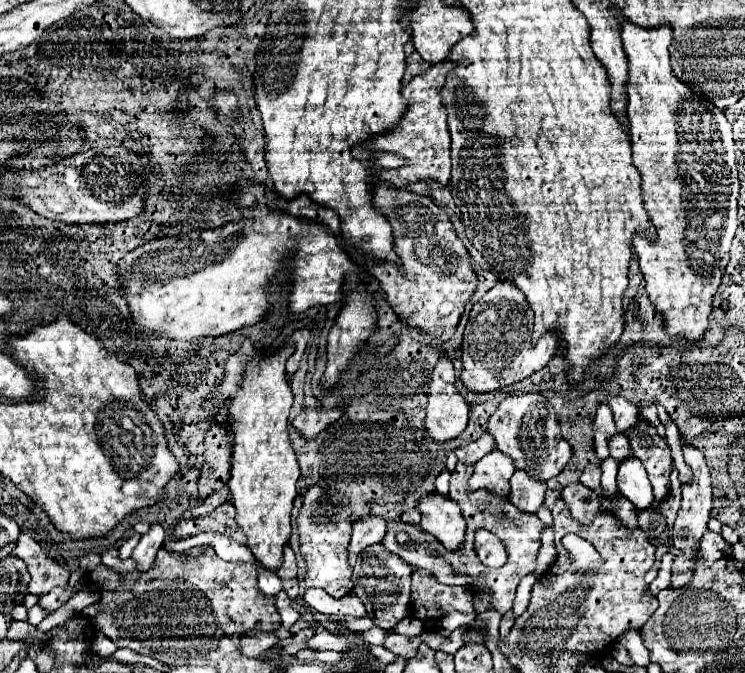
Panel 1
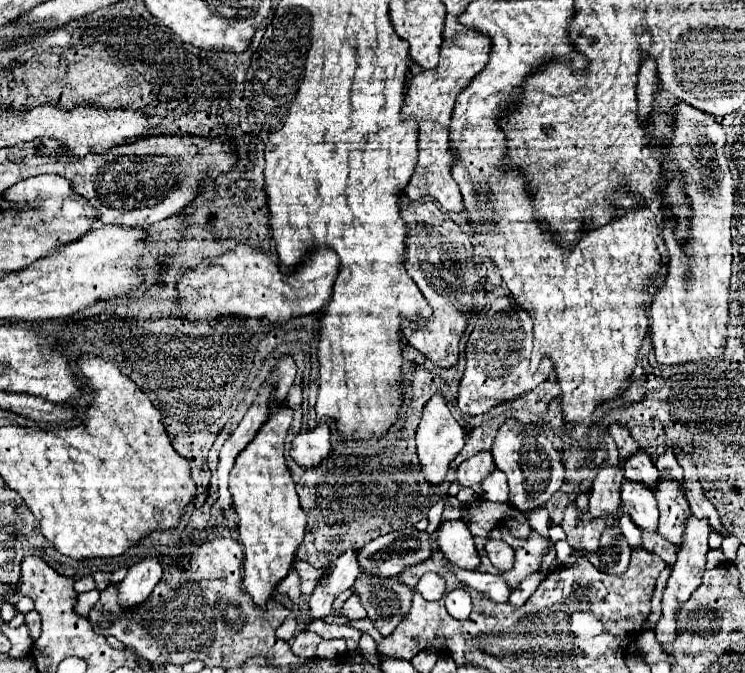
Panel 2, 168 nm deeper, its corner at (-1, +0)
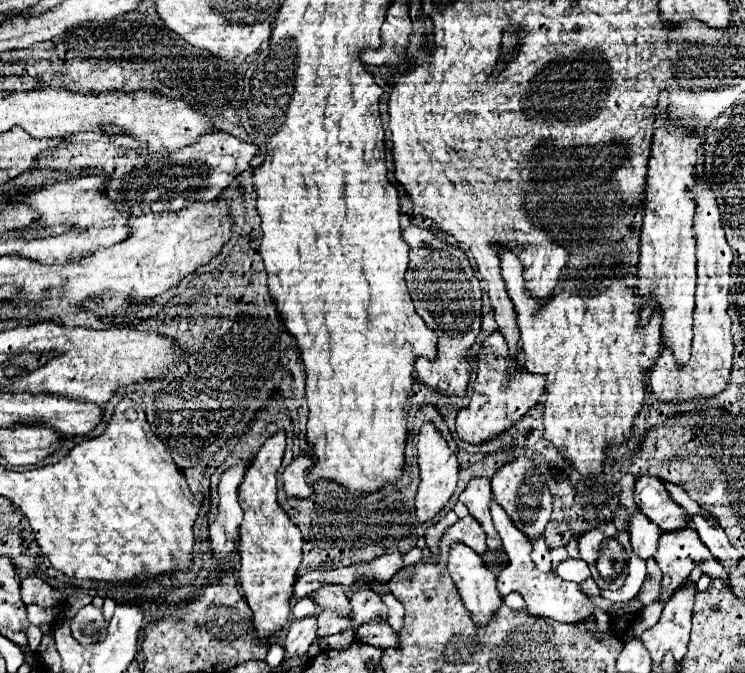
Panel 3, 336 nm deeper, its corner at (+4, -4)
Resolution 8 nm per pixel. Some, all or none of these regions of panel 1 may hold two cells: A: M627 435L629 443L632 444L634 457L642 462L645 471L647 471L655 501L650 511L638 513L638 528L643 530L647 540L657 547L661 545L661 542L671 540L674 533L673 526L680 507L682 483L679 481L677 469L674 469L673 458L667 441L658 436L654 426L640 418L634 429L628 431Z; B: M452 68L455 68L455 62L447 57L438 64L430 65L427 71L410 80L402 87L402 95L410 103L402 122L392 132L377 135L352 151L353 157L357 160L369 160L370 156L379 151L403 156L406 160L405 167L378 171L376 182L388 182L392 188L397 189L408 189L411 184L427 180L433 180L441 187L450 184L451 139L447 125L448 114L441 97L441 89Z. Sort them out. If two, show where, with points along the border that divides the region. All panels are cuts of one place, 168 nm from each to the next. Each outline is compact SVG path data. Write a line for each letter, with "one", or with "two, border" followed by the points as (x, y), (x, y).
A: two, border (673, 468), (669, 475), (672, 487), (670, 494), (661, 502), (655, 502)
B: one

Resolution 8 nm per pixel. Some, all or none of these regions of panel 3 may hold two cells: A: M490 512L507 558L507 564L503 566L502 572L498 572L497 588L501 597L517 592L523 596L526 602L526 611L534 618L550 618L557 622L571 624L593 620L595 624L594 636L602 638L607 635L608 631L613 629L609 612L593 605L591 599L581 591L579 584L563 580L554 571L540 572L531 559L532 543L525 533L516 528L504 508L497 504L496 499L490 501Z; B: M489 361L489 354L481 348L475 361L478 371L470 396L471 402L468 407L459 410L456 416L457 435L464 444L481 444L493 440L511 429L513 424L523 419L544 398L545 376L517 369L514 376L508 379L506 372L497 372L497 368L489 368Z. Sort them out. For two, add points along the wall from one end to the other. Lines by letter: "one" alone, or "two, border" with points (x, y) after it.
A: one
B: one

